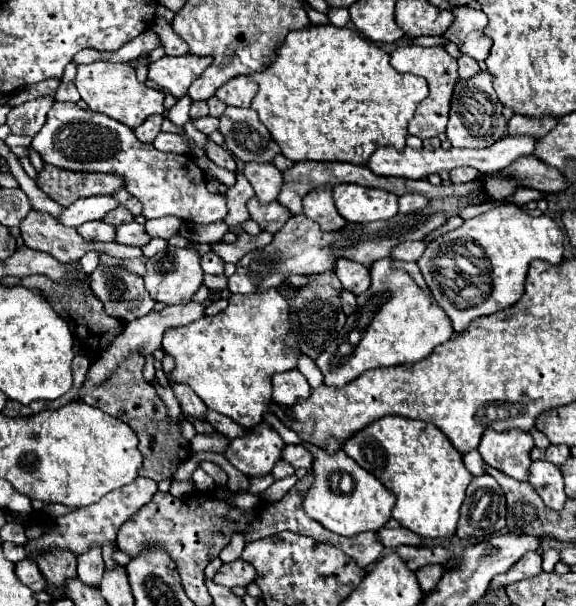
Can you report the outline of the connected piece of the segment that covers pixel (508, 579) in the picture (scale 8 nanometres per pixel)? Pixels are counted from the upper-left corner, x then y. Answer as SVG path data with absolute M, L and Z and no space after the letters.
M529 551L529 553L525 553L507 573L493 577L489 589L507 587L509 583L527 579L527 577L533 577L533 575L539 575L539 573L541 573L541 555L539 555L537 551Z

